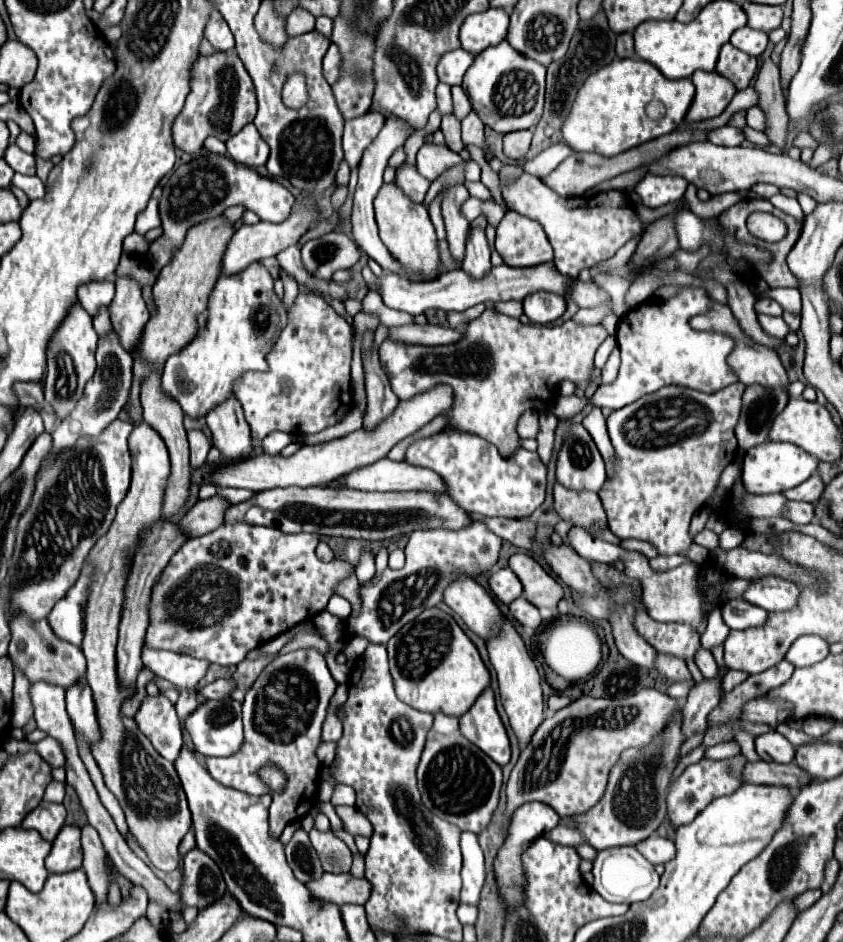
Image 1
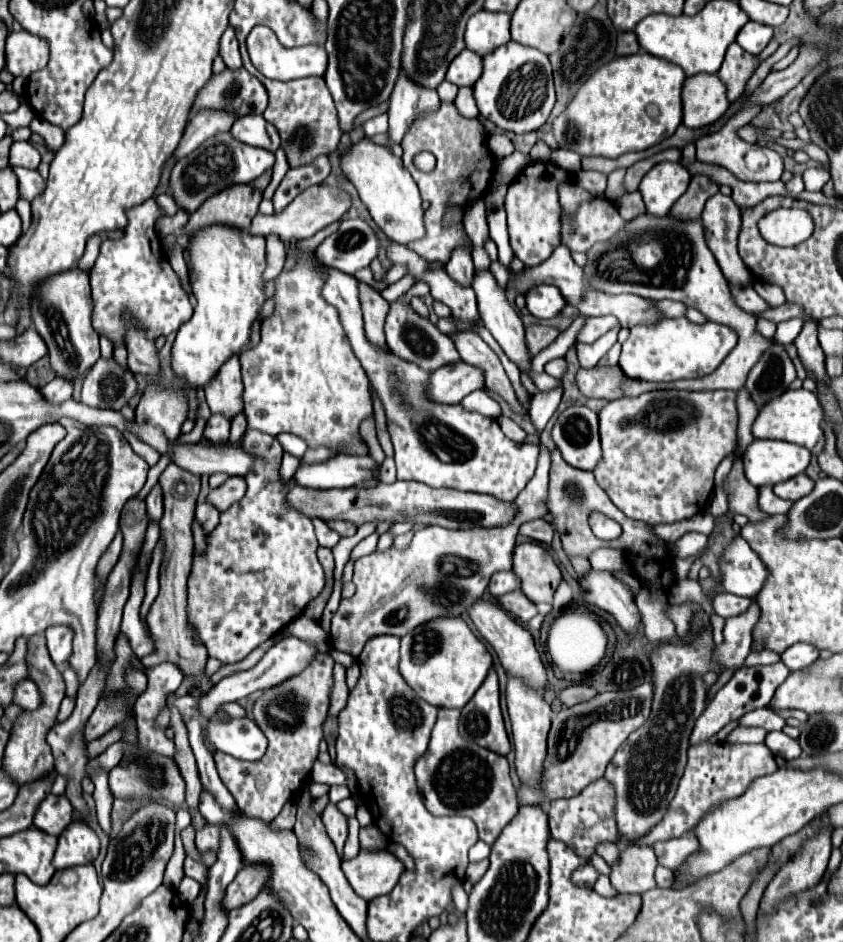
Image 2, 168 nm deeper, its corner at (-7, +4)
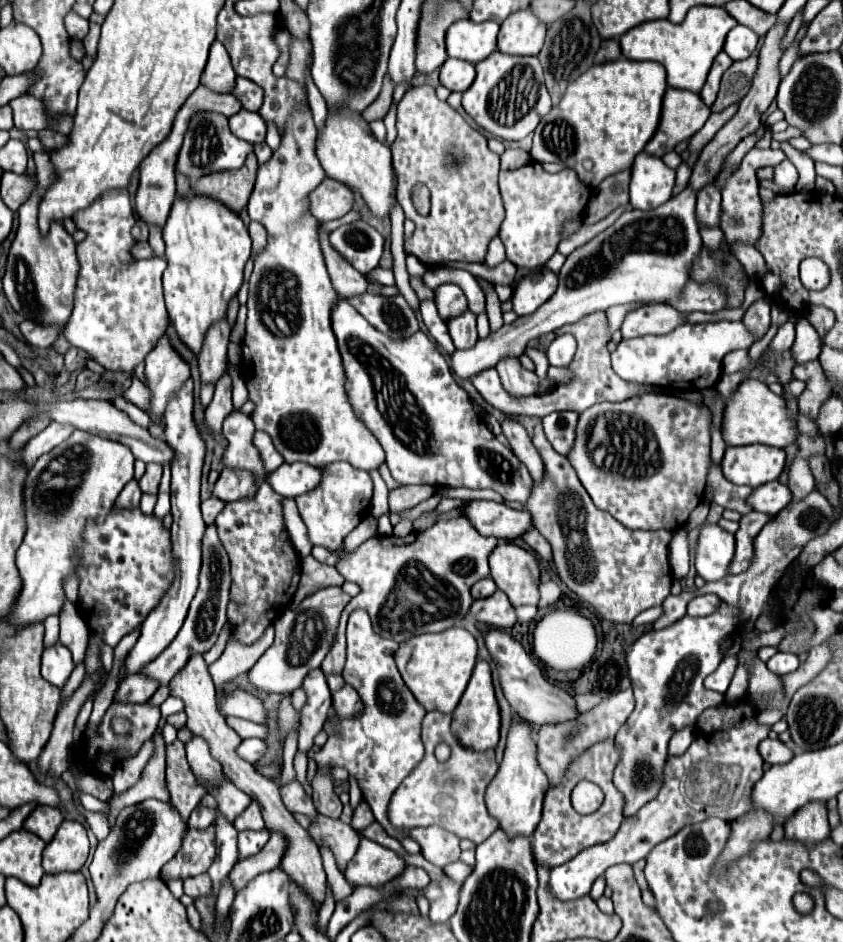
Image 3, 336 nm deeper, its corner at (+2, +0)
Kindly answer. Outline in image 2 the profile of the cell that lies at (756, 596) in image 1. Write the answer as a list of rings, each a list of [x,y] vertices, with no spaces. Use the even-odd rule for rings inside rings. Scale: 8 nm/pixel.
[[[735,536],[719,556],[719,572],[725,592],[747,598],[759,594],[767,576],[763,562],[741,536]]]

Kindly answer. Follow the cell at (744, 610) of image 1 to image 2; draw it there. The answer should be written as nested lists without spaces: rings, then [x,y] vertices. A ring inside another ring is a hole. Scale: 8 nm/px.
[[[719,592],[719,594],[713,596],[711,604],[713,604],[715,614],[719,614],[719,616],[723,616],[723,618],[729,618],[729,616],[743,614],[743,612],[749,608],[751,600],[749,600],[749,598],[743,598],[743,596]]]

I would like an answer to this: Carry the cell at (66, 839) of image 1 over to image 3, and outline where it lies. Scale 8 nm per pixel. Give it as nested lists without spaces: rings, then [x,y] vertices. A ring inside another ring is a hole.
[[[64,820],[52,842],[44,850],[44,870],[48,874],[80,870],[88,858],[90,842],[86,828],[76,820]]]

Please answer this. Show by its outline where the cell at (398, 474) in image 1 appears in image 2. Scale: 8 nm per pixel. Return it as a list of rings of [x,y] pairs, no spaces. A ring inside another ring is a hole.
[[[335,456],[335,460],[313,468],[299,466],[293,474],[293,482],[305,484],[305,488],[351,488],[371,478],[379,478],[379,466],[371,456]]]

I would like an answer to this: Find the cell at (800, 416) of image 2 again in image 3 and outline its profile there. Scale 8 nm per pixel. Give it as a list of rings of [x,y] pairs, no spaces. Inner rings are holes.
[[[746,378],[734,396],[726,400],[724,410],[724,424],[722,424],[722,436],[728,446],[746,446],[746,444],[766,444],[776,448],[786,448],[796,442],[798,436],[798,424],[790,416],[788,402],[784,396],[774,394],[764,382]]]

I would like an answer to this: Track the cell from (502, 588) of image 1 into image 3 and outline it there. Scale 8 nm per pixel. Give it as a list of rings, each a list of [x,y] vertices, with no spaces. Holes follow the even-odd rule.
[[[484,578],[484,580],[480,580],[480,582],[476,582],[472,586],[472,596],[474,598],[488,598],[488,596],[494,594],[494,590],[496,590],[494,580],[492,578]]]

